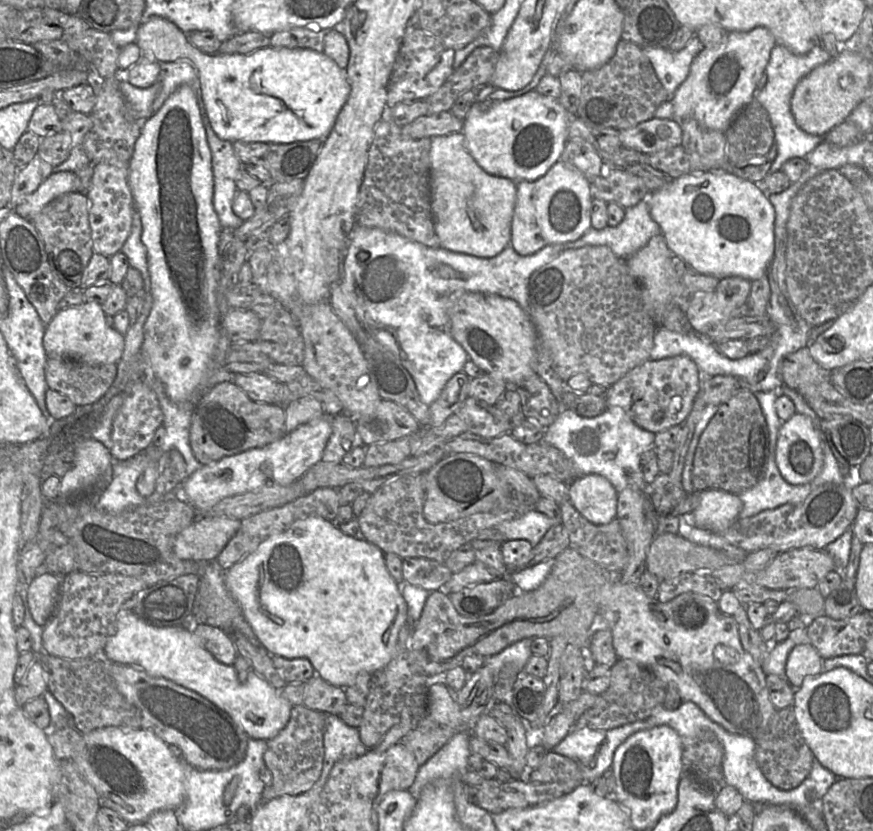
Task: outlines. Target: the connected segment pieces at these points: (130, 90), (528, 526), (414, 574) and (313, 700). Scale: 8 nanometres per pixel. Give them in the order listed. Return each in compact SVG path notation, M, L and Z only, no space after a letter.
M122 79L119 87L126 102L128 116L144 121L152 115L151 106L159 92L157 81L147 88L138 88Z
M531 508L519 518L501 522L496 529L501 532L505 541L524 539L534 547L552 525L546 515Z
M405 558L402 561L403 582L433 592L440 589L452 576L444 564L426 558Z
M314 674L305 682L303 705L319 712L339 716L348 700L344 689Z

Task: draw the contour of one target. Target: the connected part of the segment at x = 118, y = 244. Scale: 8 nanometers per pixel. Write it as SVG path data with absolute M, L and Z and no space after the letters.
M106 162L95 164L86 196L89 202L89 226L93 252L111 257L121 251L132 227L134 201L128 183L128 164L113 165Z

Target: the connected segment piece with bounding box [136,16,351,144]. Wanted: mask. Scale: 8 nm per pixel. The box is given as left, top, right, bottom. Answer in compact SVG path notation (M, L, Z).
M152 16L137 29L136 43L142 55L157 62L190 61L197 69L198 83L205 117L220 139L230 142L264 142L284 144L311 139L324 140L332 130L336 118L350 94L345 69L323 52L306 48L267 46L251 54L205 54L195 48L188 34L173 22Z

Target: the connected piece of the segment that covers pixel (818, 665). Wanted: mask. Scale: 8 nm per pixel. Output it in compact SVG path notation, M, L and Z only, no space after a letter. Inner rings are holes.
M810 644L795 646L786 662L786 679L792 688L799 688L807 676L818 675L823 671L823 658Z

